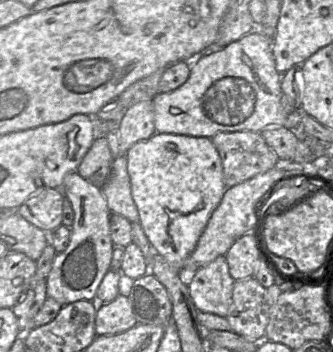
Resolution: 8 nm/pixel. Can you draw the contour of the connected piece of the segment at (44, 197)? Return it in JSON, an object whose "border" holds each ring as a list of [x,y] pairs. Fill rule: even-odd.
{"border":[[[43,189],[30,196],[17,212],[44,232],[51,233],[62,225],[63,200],[62,189]]]}

